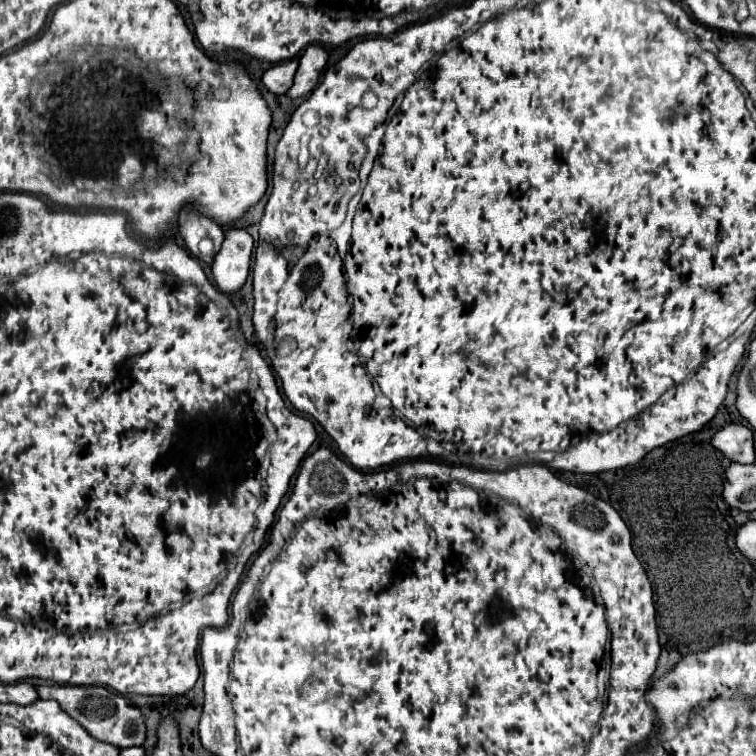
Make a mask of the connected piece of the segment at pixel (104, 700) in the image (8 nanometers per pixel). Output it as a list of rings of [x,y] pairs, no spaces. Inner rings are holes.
[[[38,685],[36,687],[40,699],[54,699],[60,703],[62,711],[66,711],[72,719],[76,719],[94,739],[112,743],[116,747],[134,747],[142,745],[146,739],[144,719],[138,707],[134,707],[126,697],[108,691],[106,687],[78,687],[78,685]]]

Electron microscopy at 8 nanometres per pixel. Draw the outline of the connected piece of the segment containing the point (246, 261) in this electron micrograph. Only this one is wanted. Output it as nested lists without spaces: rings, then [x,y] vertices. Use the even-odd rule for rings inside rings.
[[[230,227],[212,263],[212,277],[220,291],[236,293],[248,279],[254,239],[246,229]]]

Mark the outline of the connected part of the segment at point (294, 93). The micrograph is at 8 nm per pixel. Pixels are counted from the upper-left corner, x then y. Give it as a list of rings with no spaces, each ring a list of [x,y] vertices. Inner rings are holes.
[[[308,45],[298,61],[298,71],[294,77],[294,85],[286,93],[290,99],[298,99],[308,95],[320,79],[320,73],[328,61],[328,53],[320,45]]]

